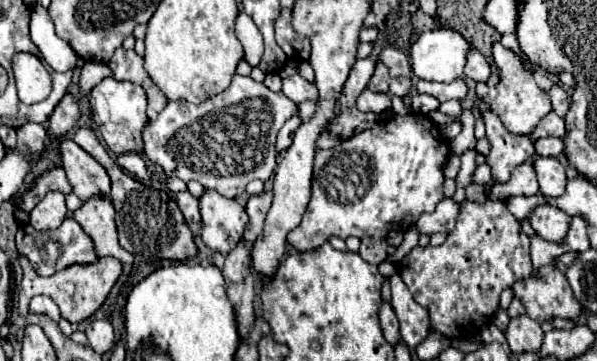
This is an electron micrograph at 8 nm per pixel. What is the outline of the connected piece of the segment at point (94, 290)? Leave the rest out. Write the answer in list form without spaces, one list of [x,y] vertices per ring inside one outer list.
[[[19,255],[19,263],[23,267],[23,283],[21,283],[21,293],[19,293],[19,313],[23,317],[27,315],[27,307],[29,307],[31,297],[49,295],[57,303],[57,307],[61,311],[61,317],[67,319],[73,325],[91,317],[105,303],[111,287],[115,285],[115,281],[119,279],[119,275],[123,271],[121,261],[113,259],[113,257],[101,257],[101,259],[97,259],[95,263],[89,263],[89,265],[71,265],[63,271],[57,271],[51,277],[39,277],[35,273],[35,269],[31,267],[29,259],[23,257],[23,255]]]

